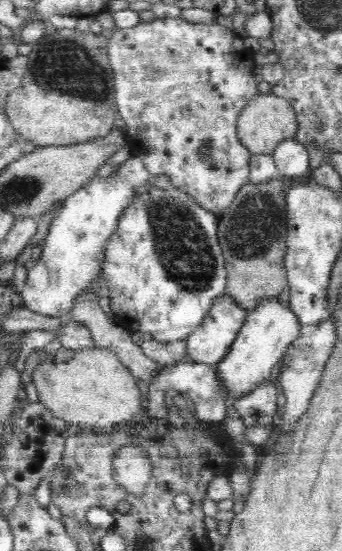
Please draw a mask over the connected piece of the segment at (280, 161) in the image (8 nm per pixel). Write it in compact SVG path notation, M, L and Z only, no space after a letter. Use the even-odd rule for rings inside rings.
M296 138L284 139L273 151L273 158L281 177L299 179L308 171L308 151Z

